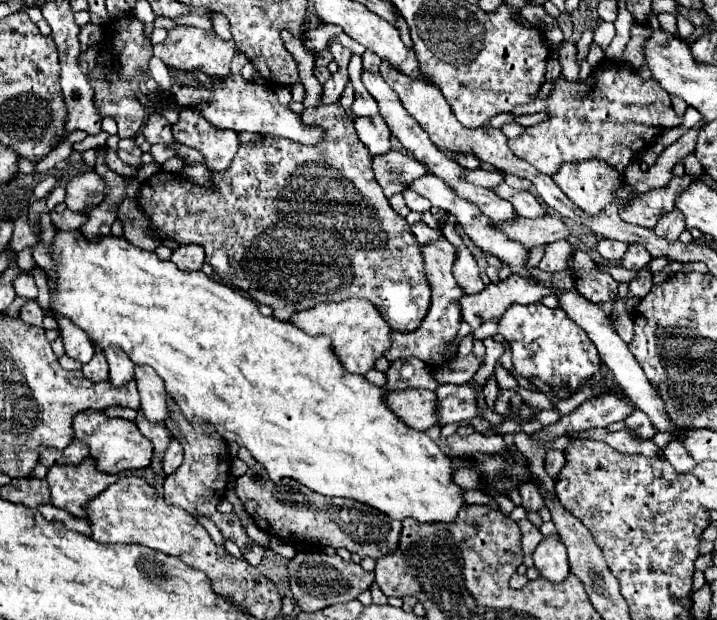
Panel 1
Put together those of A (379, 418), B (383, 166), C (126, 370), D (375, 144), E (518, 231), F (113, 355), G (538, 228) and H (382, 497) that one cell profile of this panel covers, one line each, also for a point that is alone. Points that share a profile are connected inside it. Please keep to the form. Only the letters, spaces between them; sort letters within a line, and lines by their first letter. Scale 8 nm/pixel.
A H
B
C F
D
E G

